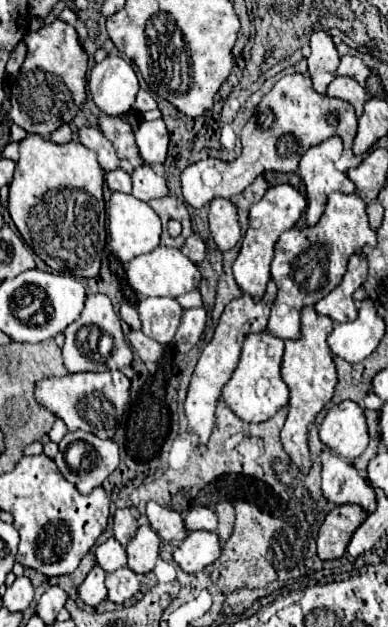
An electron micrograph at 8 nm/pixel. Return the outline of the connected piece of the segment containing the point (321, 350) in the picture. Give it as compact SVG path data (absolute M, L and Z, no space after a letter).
M313 307L301 309L301 339L285 341L285 353L281 361L281 377L289 387L289 415L281 429L281 443L293 465L299 471L309 471L309 447L307 447L307 429L313 423L315 415L325 407L333 397L337 385L337 371L333 365L333 355L327 345L327 335L333 331L333 321L325 315L319 315Z

